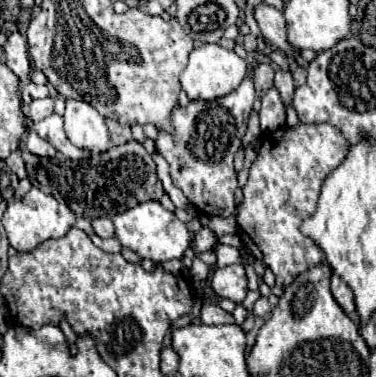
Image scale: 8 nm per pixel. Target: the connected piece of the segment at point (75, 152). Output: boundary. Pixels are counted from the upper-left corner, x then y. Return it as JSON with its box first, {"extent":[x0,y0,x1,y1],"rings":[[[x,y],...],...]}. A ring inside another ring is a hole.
{"extent":[33,113,91,159],"rings":[[[53,113],[53,115],[49,115],[47,119],[35,123],[33,129],[37,131],[39,137],[47,139],[59,153],[63,153],[63,155],[69,157],[69,159],[87,159],[87,157],[91,155],[87,149],[77,149],[77,147],[67,139],[67,135],[65,135],[65,131],[63,131],[61,115],[57,115],[57,113]]]}

